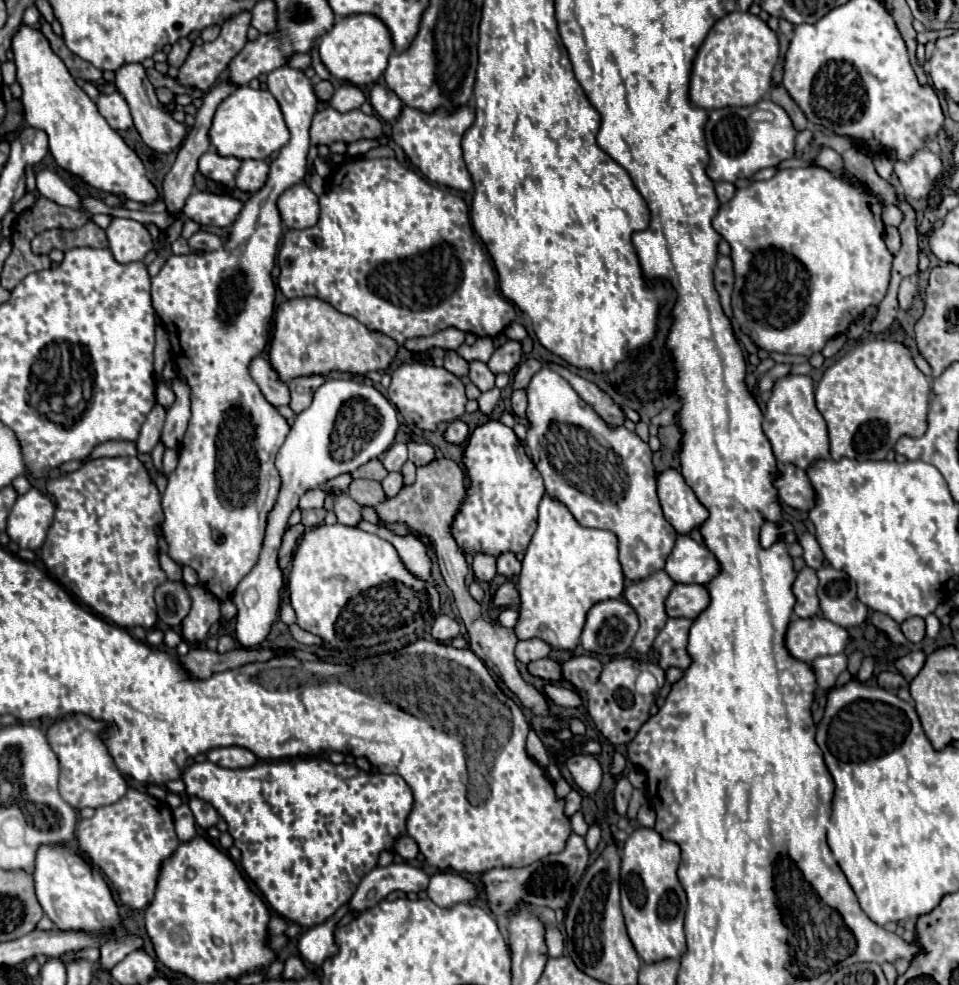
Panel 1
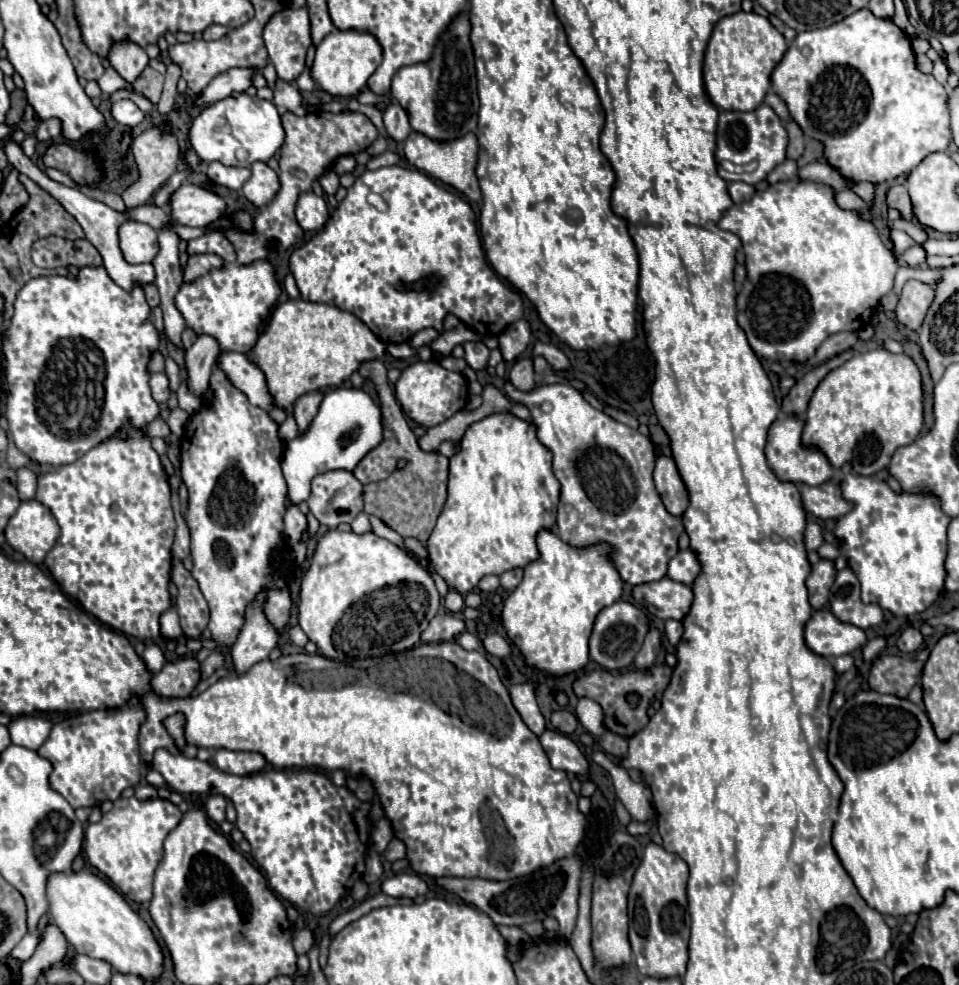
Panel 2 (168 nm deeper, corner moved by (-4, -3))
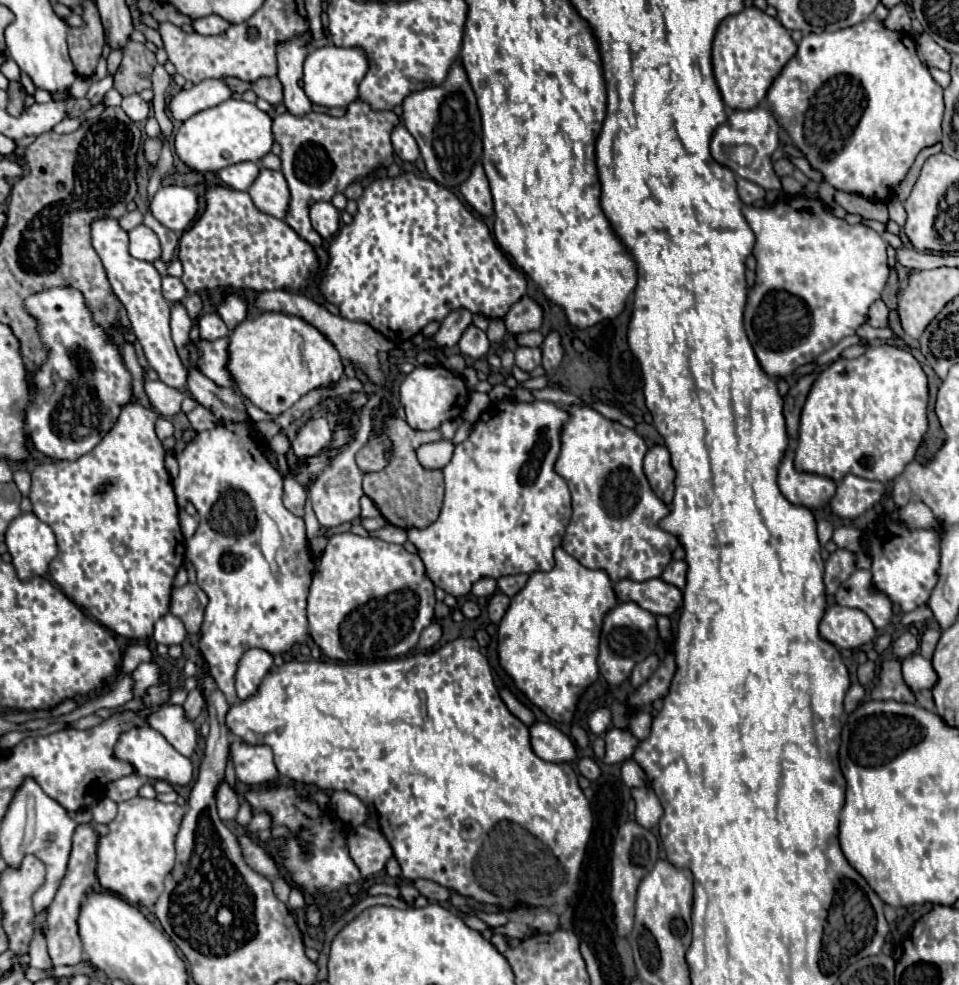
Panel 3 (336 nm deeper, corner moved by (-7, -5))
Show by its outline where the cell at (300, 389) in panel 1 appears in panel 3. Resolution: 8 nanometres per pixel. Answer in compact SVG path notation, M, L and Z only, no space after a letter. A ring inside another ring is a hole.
M319 416L305 422L305 426L297 432L291 446L293 452L299 454L299 458L303 458L303 454L319 454L319 450L323 450L323 446L327 446L329 440L331 440L329 422L323 416Z

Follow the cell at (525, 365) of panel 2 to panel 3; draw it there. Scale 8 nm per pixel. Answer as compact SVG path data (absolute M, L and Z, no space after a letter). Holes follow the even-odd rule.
M517 348L515 350L515 364L523 370L523 372L531 372L535 366L541 364L541 350L539 348Z

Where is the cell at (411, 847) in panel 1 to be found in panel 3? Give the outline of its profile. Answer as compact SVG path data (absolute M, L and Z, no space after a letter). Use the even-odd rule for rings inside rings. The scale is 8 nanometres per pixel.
M367 826L355 828L355 834L349 836L349 854L363 876L381 872L393 858L393 850L383 832L371 830Z

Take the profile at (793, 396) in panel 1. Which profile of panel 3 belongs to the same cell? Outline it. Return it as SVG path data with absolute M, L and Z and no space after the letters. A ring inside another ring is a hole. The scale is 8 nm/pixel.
M791 450L785 452L779 464L777 484L789 502L801 504L807 508L821 508L835 494L835 482L831 478L795 470Z

